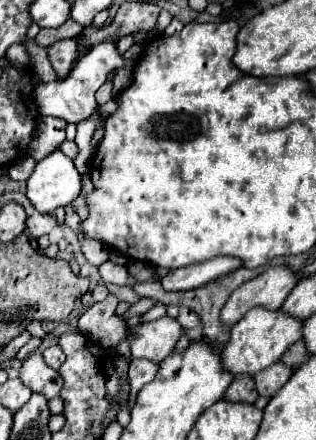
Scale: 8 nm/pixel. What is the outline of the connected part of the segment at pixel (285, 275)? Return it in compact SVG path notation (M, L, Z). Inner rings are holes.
M268 268L264 274L244 282L232 292L220 312L220 324L234 326L256 306L278 310L298 280L300 276L288 268Z

